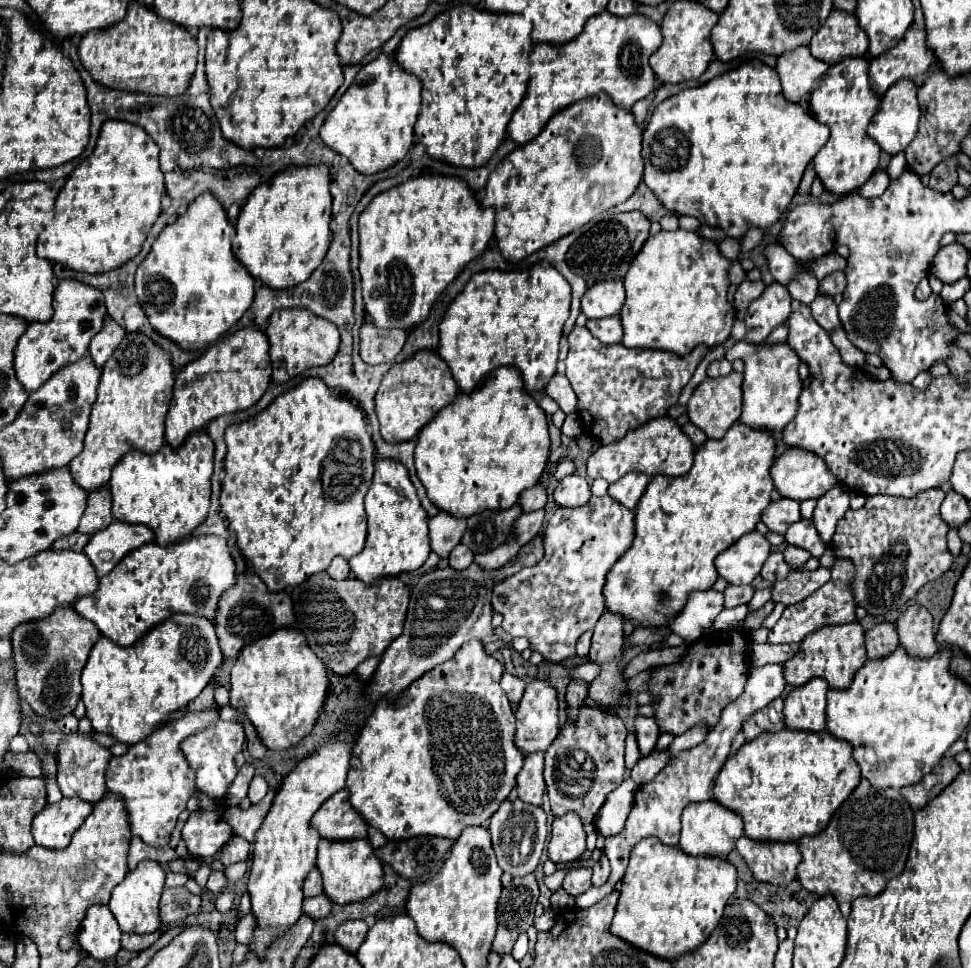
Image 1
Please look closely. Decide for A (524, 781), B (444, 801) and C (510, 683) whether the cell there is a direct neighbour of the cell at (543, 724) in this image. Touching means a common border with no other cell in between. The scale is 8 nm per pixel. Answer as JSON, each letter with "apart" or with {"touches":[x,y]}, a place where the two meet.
{"A":{"touches":[534,753]},"B":{"touches":[514,735]},"C":{"touches":[522,694]}}

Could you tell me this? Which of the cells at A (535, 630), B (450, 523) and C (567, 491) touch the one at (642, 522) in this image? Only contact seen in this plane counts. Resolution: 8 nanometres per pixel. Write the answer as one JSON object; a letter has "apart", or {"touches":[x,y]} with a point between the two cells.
{"A":{"touches":[618,559]},"B":"apart","C":"apart"}

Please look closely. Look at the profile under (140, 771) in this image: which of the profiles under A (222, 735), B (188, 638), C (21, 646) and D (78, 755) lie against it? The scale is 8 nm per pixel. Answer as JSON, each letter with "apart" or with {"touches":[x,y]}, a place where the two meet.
{"A":{"touches":[184,753]},"B":{"touches":[144,739]},"C":"apart","D":{"touches":[105,774]}}

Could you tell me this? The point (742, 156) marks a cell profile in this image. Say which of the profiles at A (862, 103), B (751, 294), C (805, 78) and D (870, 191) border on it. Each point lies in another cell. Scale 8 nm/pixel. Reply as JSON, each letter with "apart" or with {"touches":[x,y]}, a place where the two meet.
{"A":{"touches":[828,137]},"B":"apart","C":{"touches":[781,89]},"D":"apart"}

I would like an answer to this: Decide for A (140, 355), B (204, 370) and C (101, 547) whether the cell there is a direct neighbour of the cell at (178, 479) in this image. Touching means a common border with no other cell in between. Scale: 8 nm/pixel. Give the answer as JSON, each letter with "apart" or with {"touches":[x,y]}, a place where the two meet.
{"A":{"touches":[131,452]},"B":{"touches":[184,439]},"C":{"touches":[138,523]}}

